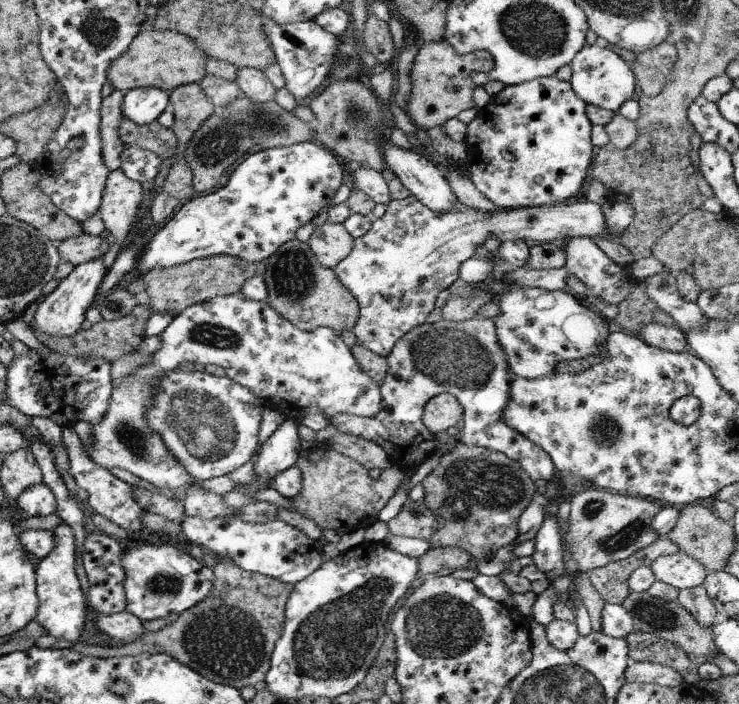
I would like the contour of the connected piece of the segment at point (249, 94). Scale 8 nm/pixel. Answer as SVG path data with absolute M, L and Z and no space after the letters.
M237 68L236 80L240 93L251 102L269 102L273 100L275 89L261 70L255 68Z

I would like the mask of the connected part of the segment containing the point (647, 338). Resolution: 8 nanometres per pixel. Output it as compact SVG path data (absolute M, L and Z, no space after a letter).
M650 322L645 324L636 336L645 344L667 352L678 353L687 350L684 334L675 327Z

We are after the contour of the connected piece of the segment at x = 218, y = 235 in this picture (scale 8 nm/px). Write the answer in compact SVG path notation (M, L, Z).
M314 140L286 147L260 149L248 155L231 172L221 188L203 196L191 196L191 199L151 236L139 252L135 268L123 274L118 286L125 288L132 279L141 277L153 268L169 268L195 258L213 255L229 255L250 263L264 262L269 256L273 256L273 252L277 252L281 244L295 239L296 230L316 217L321 208L329 206L333 194L344 182L345 172L340 163L336 155Z

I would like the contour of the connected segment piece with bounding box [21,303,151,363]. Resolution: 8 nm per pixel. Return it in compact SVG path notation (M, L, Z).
M33 303L29 304L21 314L21 318L23 322L29 326L29 329L33 332L35 338L39 340L39 344L43 344L45 348L53 350L57 352L57 354L63 354L63 356L99 356L105 358L109 363L113 362L113 360L117 360L117 358L123 356L123 354L127 354L127 352L135 352L136 348L145 337L143 326L145 326L145 322L147 322L147 319L151 314L148 305L136 304L133 307L133 310L129 312L127 316L123 316L123 318L117 318L117 320L111 321L101 319L99 322L93 323L89 326L89 329L87 330L79 329L71 336L55 338L55 336L39 334L39 332L33 330L31 322L33 322L34 309L35 305Z

